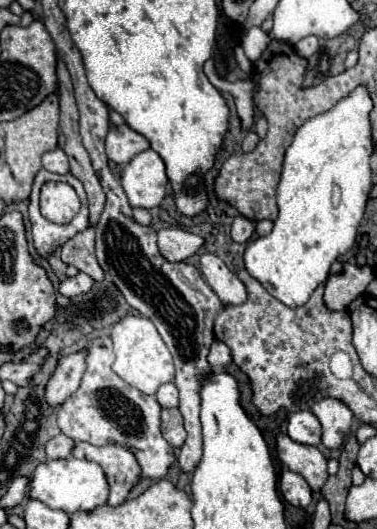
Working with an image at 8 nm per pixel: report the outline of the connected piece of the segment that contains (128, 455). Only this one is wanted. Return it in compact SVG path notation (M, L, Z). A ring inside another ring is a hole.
M77 442L73 448L73 456L93 460L103 468L109 482L109 506L123 504L129 490L139 480L139 464L133 452L123 446L93 446L89 442Z

